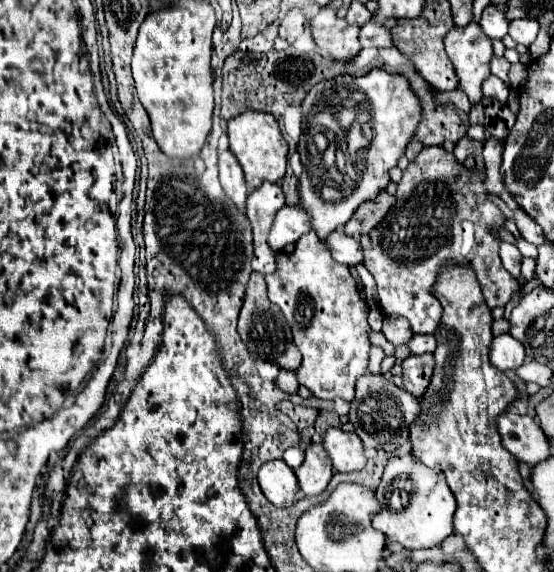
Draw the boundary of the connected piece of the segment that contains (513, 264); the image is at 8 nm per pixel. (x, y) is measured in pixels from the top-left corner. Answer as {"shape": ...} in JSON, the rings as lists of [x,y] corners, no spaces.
{"shape":[[[500,243],[500,257],[502,257],[502,263],[504,263],[506,271],[512,273],[514,277],[520,277],[520,261],[522,261],[522,255],[520,255],[518,247],[514,247],[510,243]]]}

